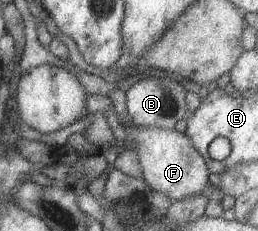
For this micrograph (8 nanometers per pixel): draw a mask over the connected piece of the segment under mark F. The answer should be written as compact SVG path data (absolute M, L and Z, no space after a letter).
M132 122L126 127L127 139L135 141L134 151L139 157L144 183L151 190L165 195L171 202L205 195L221 201L224 193L220 188L214 188L208 181L210 171L192 141L176 130L157 129L157 127L135 127Z

